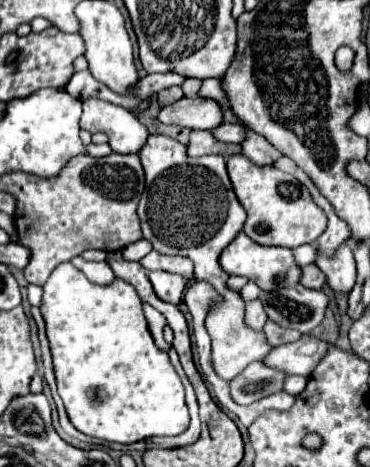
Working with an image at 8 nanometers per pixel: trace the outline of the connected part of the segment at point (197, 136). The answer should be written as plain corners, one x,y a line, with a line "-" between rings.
192,131
188,141
188,155
190,157
202,157
202,155
224,155
232,157
240,153
238,145
226,145
212,137
210,131

